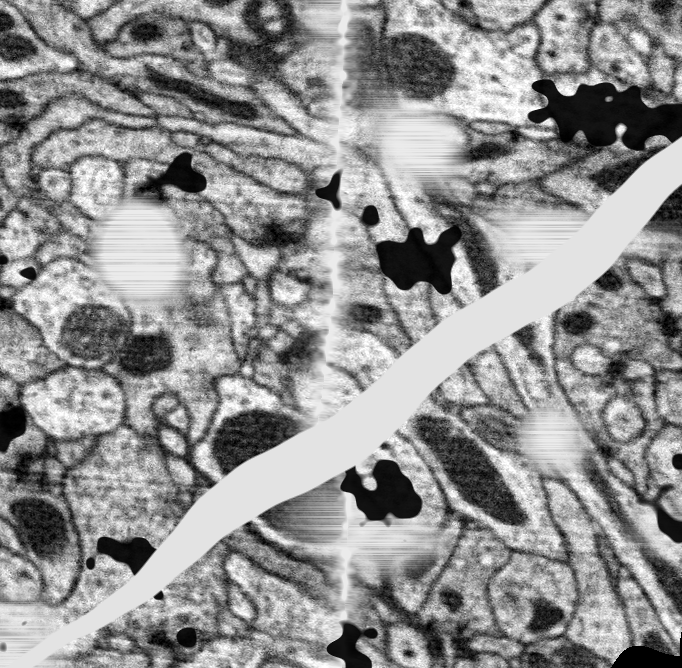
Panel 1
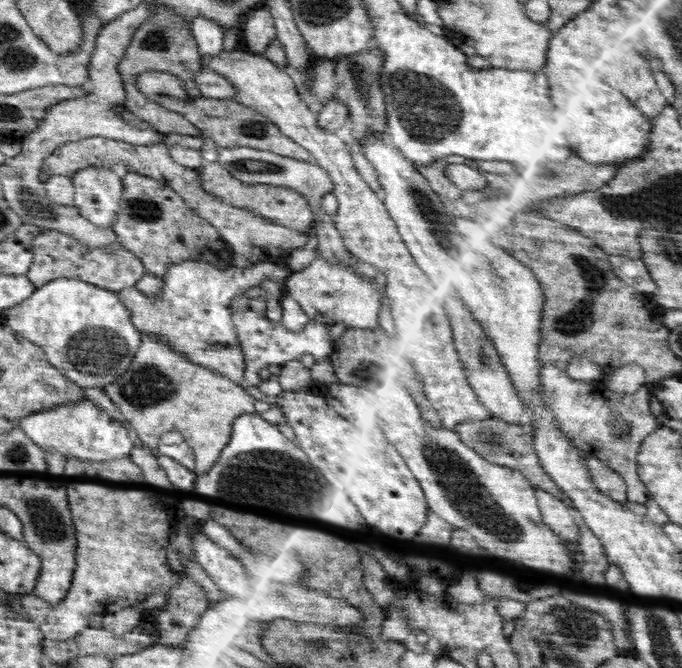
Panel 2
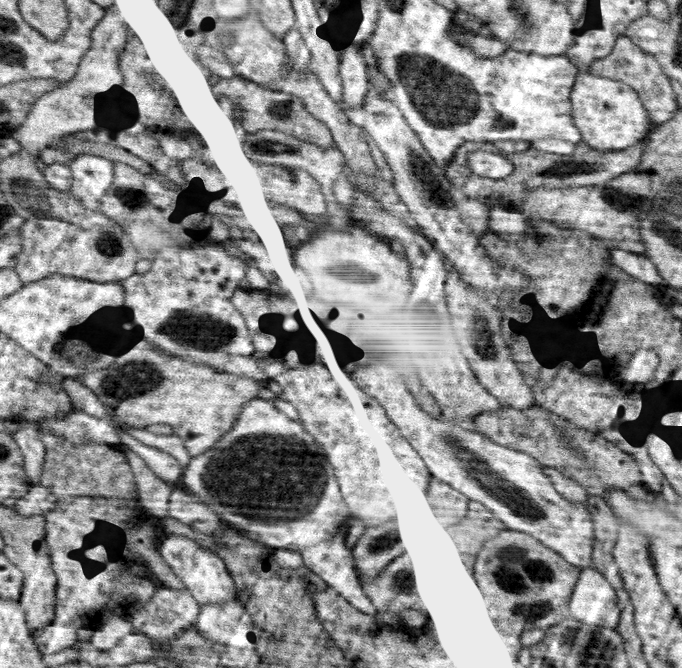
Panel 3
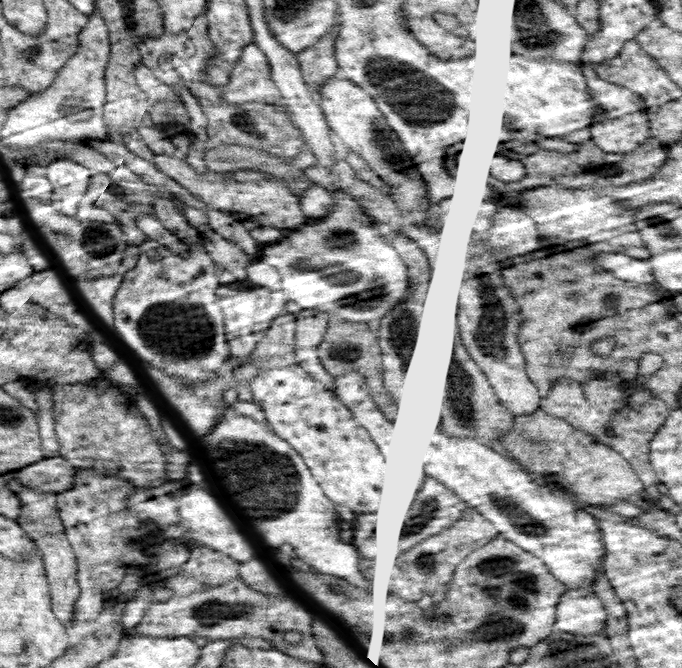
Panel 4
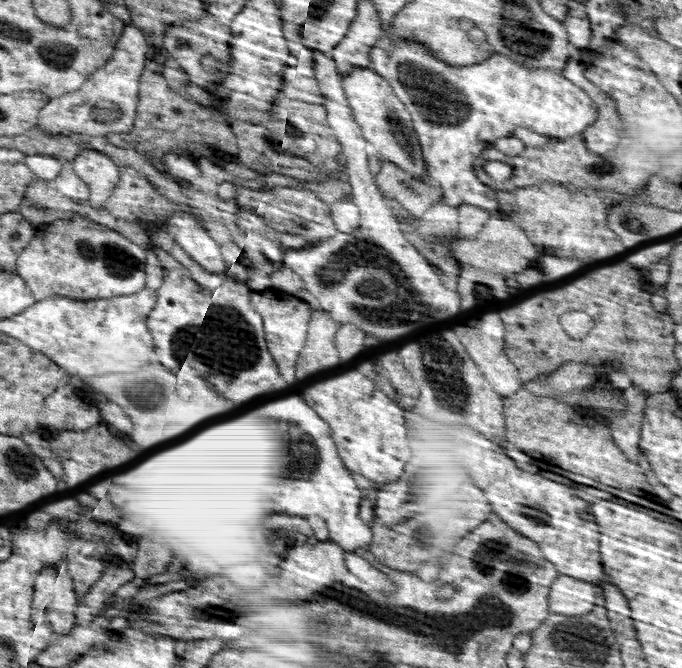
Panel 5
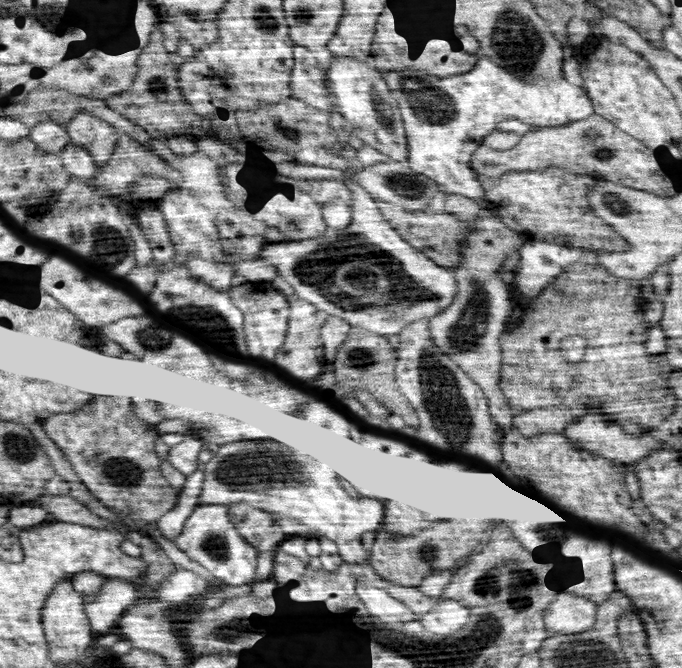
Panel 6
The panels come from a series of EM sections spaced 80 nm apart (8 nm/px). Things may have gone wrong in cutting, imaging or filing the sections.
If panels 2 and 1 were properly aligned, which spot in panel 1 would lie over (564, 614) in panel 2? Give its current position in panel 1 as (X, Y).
(573, 654)

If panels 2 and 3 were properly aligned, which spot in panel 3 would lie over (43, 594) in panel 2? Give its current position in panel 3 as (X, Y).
(30, 608)

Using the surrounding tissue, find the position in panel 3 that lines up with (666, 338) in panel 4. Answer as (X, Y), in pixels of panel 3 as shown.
(660, 333)

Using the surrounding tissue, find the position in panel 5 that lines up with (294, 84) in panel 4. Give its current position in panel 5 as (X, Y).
(329, 81)

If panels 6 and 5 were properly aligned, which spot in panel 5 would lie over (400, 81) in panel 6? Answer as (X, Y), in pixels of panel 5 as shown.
(408, 78)

